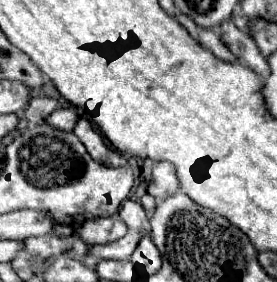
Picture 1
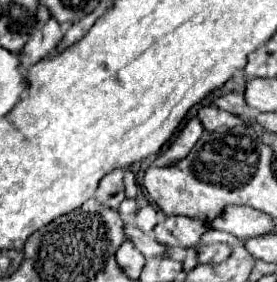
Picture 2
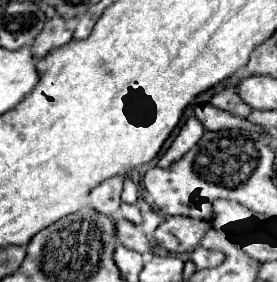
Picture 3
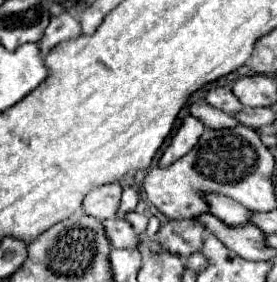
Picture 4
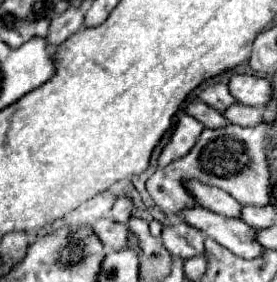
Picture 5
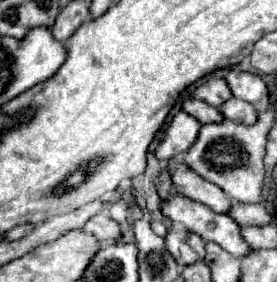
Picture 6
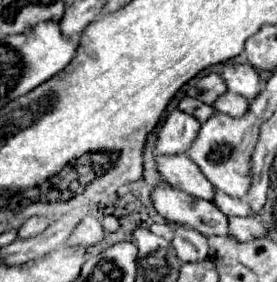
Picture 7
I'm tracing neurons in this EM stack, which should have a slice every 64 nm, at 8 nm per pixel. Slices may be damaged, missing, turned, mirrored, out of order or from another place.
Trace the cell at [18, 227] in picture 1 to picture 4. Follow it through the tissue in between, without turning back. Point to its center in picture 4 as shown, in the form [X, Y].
[224, 208]

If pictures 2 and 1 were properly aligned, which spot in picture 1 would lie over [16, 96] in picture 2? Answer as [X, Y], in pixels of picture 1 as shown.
[260, 96]

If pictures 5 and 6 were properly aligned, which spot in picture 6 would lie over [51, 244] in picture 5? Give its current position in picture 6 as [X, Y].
[50, 239]

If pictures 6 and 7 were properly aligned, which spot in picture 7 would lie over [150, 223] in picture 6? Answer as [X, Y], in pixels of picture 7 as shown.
[151, 222]

